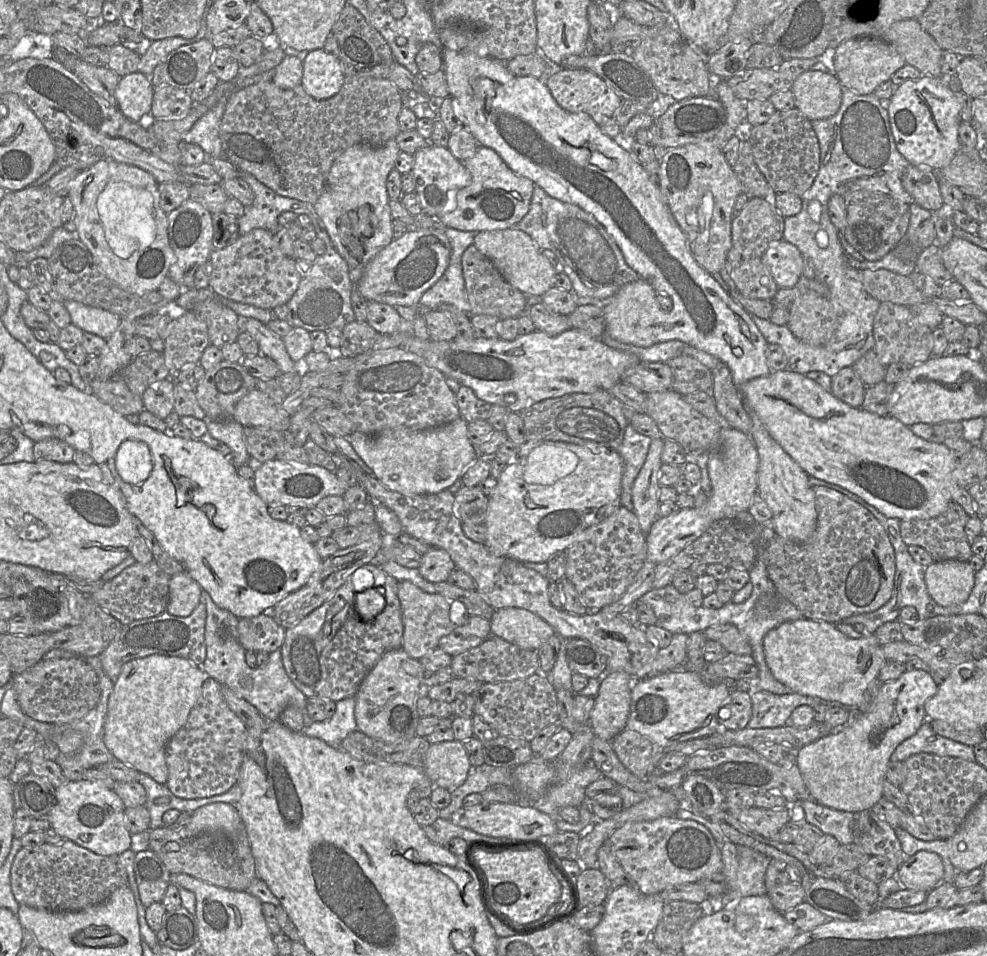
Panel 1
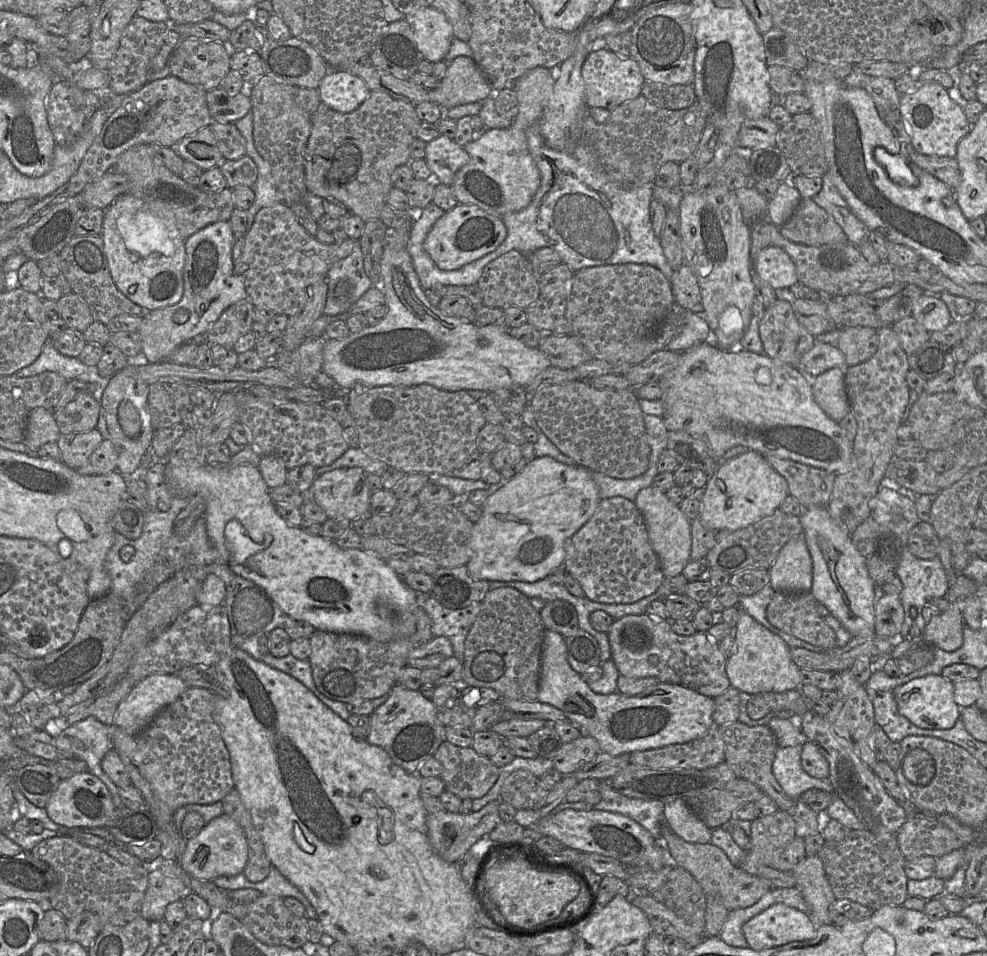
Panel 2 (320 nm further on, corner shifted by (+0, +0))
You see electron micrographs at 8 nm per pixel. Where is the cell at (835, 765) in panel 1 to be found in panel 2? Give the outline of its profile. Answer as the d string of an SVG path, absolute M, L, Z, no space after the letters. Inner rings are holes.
M926 675L911 680L893 691L898 711L919 728L951 729L960 718L961 708L954 700L953 682L941 675Z

